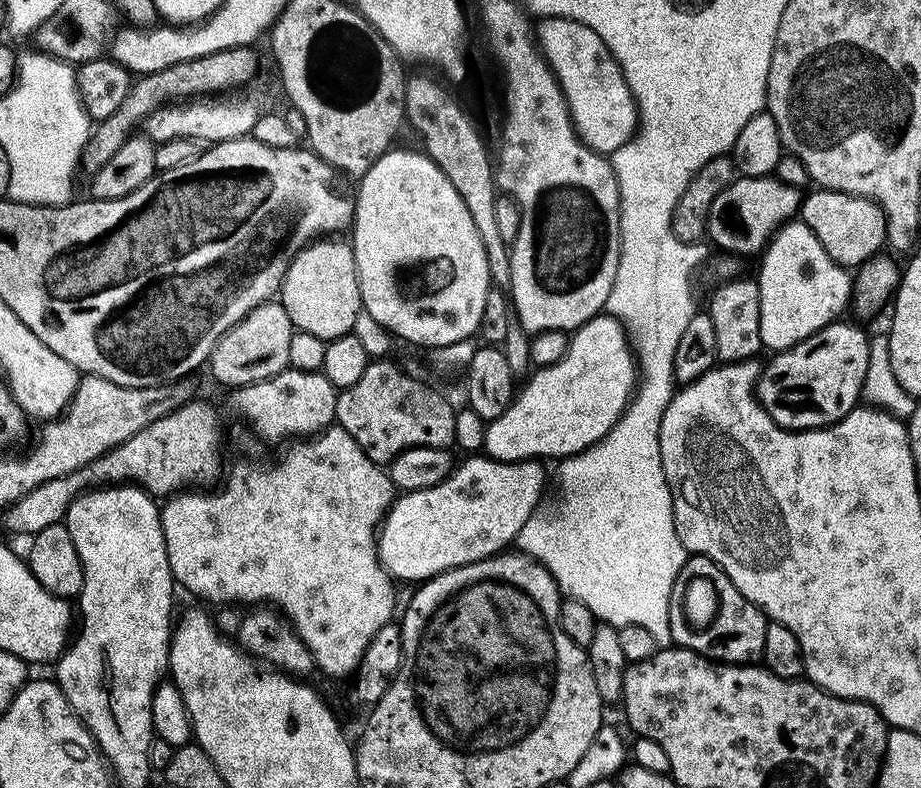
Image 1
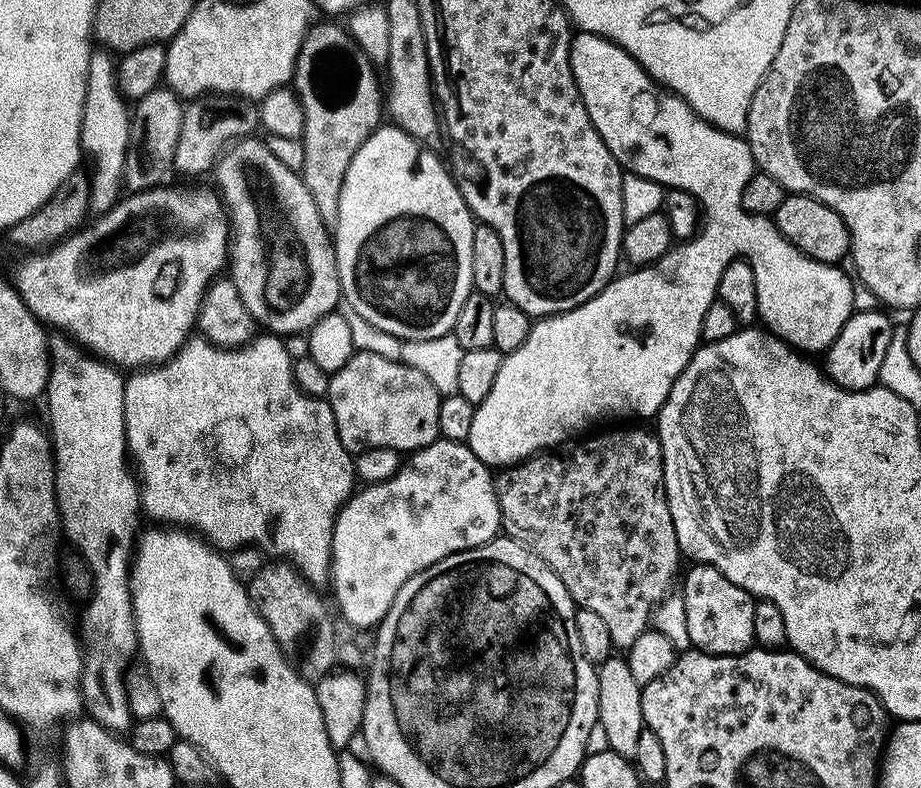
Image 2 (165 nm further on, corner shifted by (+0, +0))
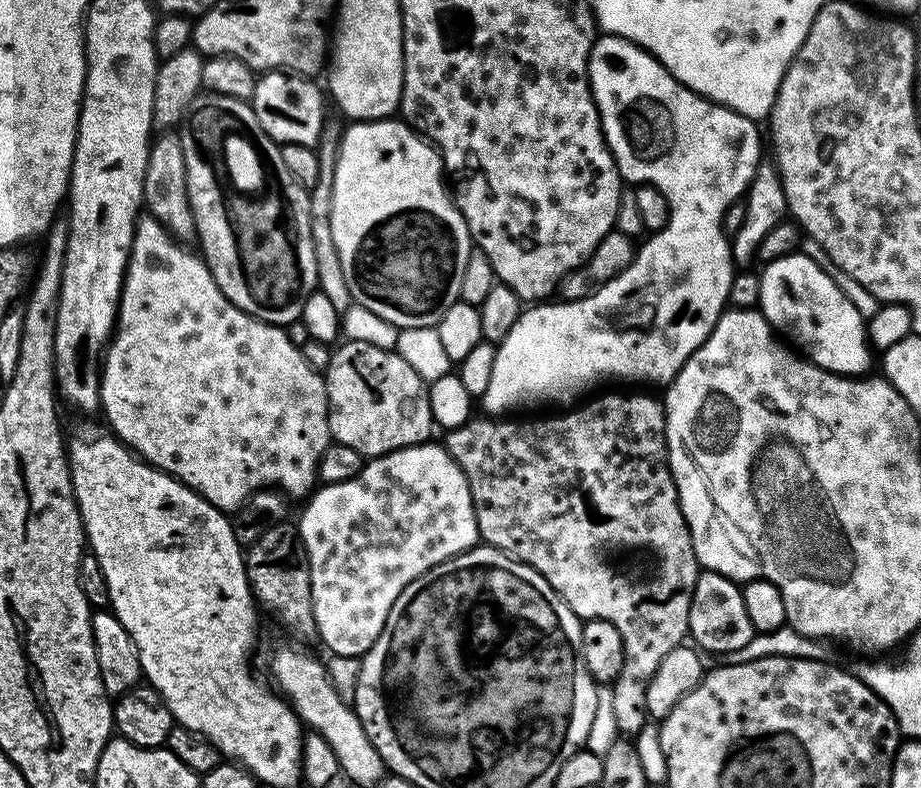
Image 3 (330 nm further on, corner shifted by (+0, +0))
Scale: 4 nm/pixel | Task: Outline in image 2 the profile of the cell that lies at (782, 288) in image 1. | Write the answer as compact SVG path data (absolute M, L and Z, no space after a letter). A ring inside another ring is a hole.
M577 31L573 35L572 45L570 46L570 70L574 74L574 82L582 94L582 102L590 114L590 122L594 122L594 126L598 130L602 142L606 142L610 154L614 154L614 158L620 163L621 169L625 173L633 176L641 176L647 180L653 180L653 182L663 186L665 189L677 188L683 192L690 193L700 205L702 223L695 236L669 248L664 257L657 260L656 263L640 266L635 270L628 270L632 272L626 273L625 276L623 274L617 275L615 278L609 280L608 285L597 296L590 298L582 306L578 306L574 310L559 312L556 316L546 316L537 319L532 325L526 342L522 342L522 346L518 346L518 350L514 350L505 355L502 366L498 370L498 378L494 378L494 386L491 388L490 394L486 394L486 398L481 404L476 405L474 423L470 426L470 434L466 441L468 449L480 461L496 470L503 470L511 465L518 464L522 460L527 460L530 456L537 455L541 450L552 450L557 446L567 445L571 441L568 440L571 436L578 435L587 424L592 424L595 420L608 420L611 416L655 417L659 413L662 405L666 402L666 398L670 394L674 382L682 374L682 370L688 365L690 358L701 343L700 331L702 330L702 318L706 318L706 310L710 310L713 300L717 299L716 291L718 290L718 282L722 278L722 270L726 270L726 266L730 266L732 260L743 258L748 261L748 265L754 270L754 282L758 290L758 306L760 307L758 316L762 321L763 327L771 332L773 336L779 336L784 343L791 344L793 348L799 350L801 353L823 353L827 350L838 338L843 324L854 313L854 306L852 306L852 284L854 285L854 280L849 273L848 277L843 272L843 267L823 264L821 261L816 261L814 258L808 257L806 253L800 252L799 249L792 245L779 232L772 218L765 218L763 215L749 215L744 211L741 205L742 194L744 189L746 189L746 184L750 182L753 173L757 171L757 166L752 157L752 151L750 150L748 141L743 135L734 132L724 132L710 122L703 120L675 92L669 92L667 88L657 84L648 75L646 69L628 51L617 46L613 40L607 40L604 36Z

